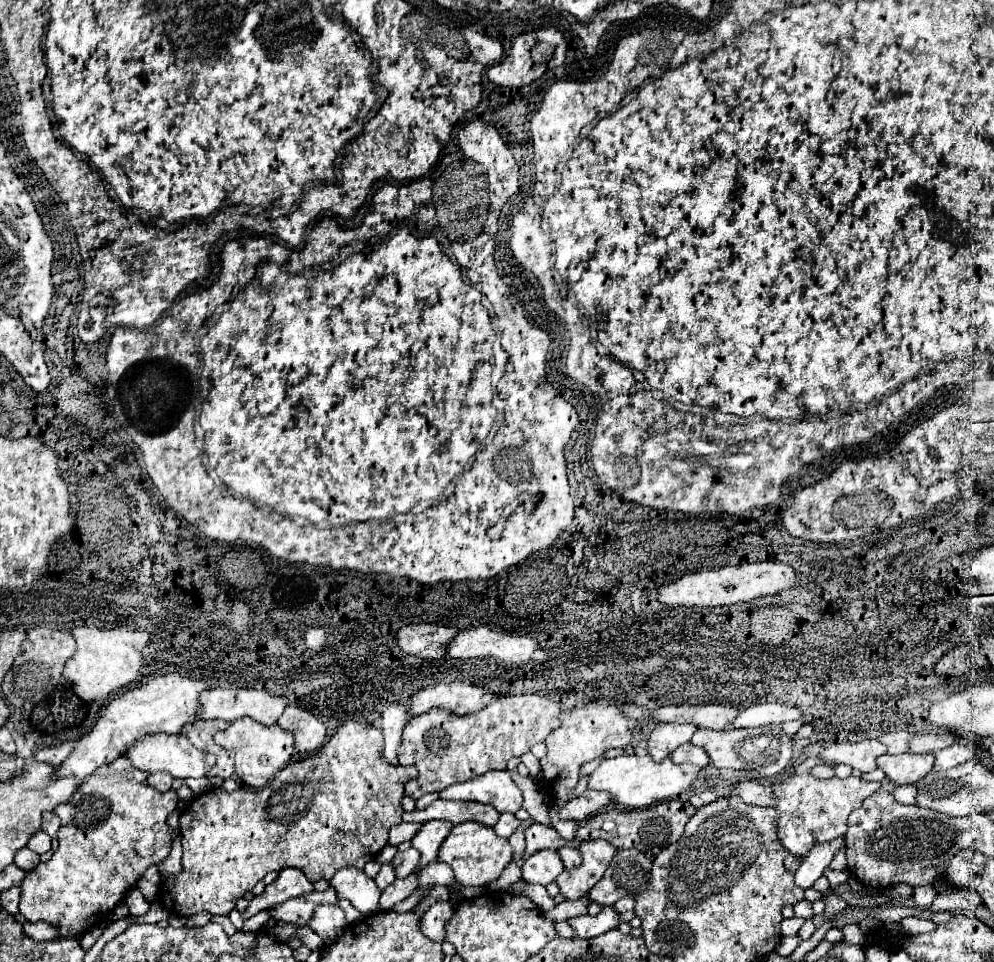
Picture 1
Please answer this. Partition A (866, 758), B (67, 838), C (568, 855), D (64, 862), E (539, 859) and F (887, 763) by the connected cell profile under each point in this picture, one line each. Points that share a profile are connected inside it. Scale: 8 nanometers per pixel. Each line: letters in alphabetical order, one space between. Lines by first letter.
A
B D
C
E
F

